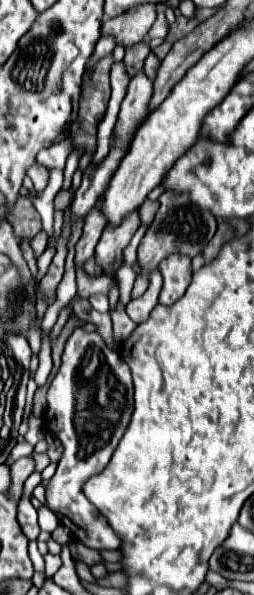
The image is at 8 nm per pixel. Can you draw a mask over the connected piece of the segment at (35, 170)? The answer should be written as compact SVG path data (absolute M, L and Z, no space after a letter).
M30 165L28 167L28 177L32 179L32 183L36 185L36 191L42 191L46 185L48 185L48 175L50 171L46 167L40 167L40 165Z

